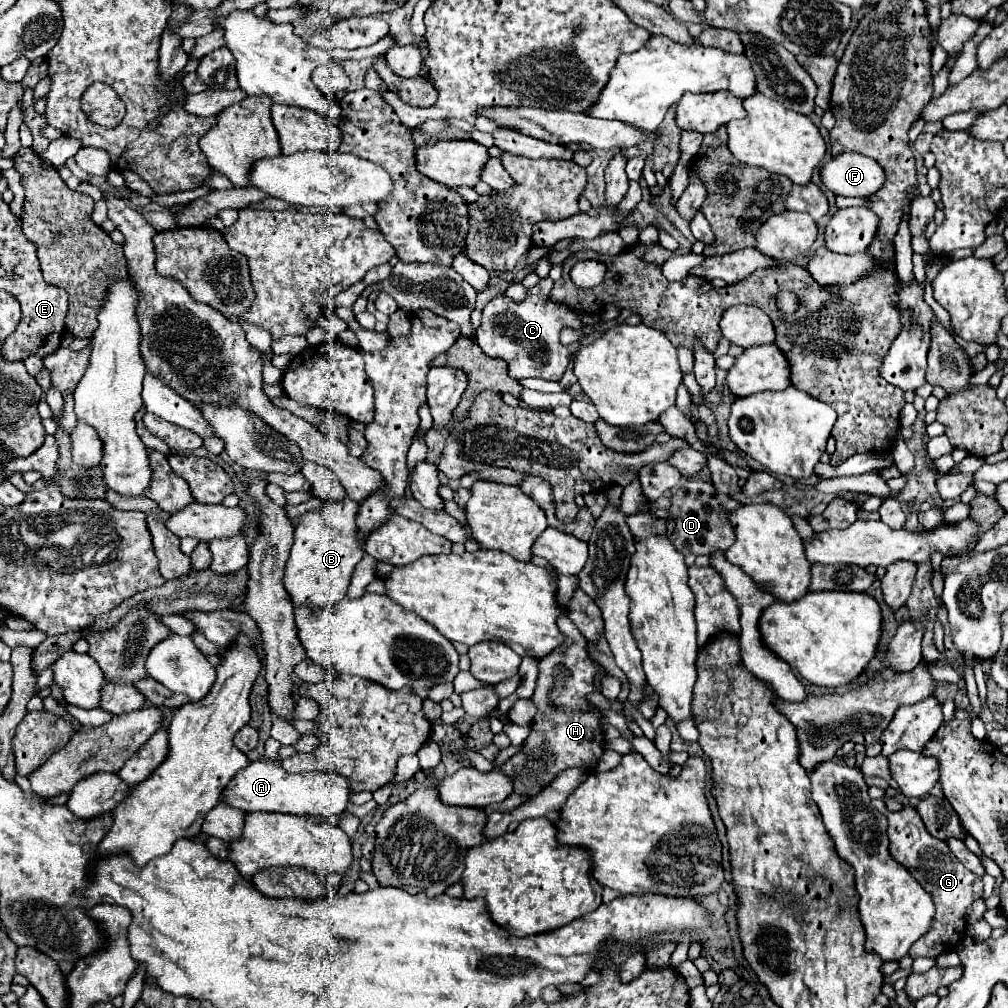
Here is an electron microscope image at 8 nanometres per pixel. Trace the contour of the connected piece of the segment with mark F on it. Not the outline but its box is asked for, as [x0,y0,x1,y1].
[821,153,885,197]

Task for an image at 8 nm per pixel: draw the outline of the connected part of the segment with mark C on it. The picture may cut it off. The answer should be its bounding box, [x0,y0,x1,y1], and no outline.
[477,277,585,381]

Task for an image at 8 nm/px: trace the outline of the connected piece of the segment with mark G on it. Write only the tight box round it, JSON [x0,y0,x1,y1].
[871,799,983,959]

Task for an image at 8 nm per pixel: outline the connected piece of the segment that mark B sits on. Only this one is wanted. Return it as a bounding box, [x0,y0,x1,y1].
[283,497,365,611]

